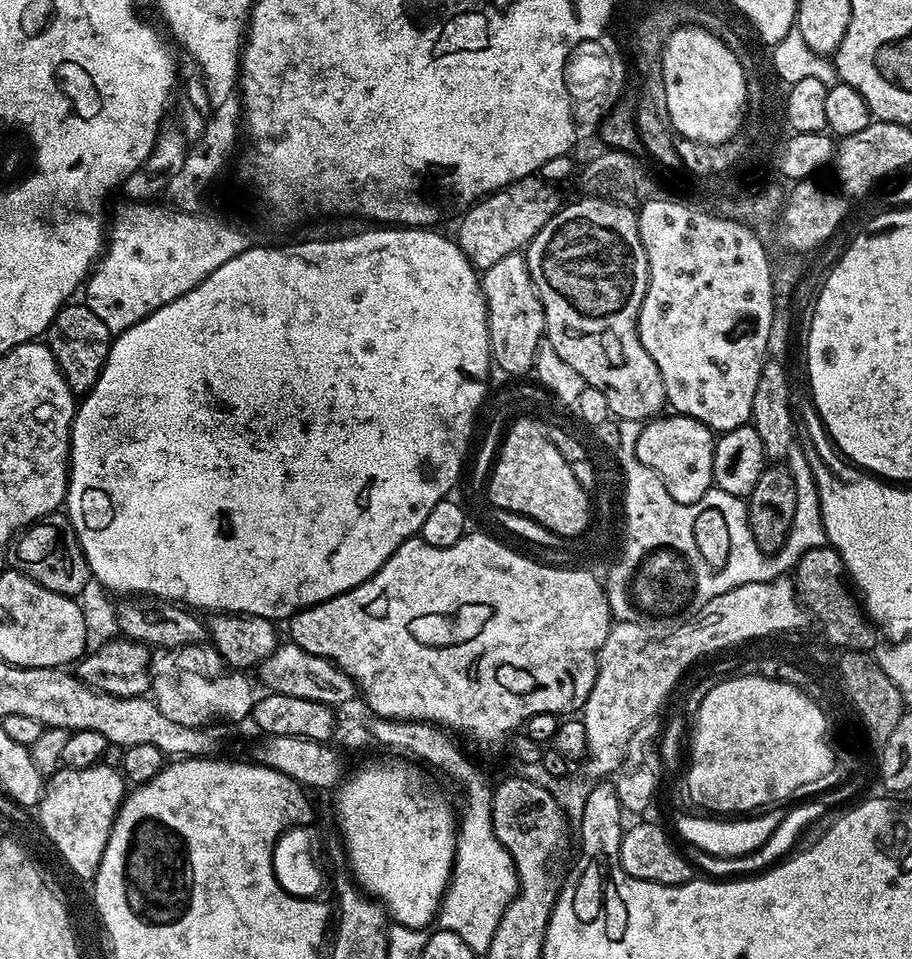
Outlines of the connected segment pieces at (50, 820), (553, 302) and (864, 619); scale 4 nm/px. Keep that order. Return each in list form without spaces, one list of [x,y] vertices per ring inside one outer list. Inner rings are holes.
[[[103,762],[85,768],[61,766],[47,777],[38,805],[40,824],[74,875],[88,881],[95,877],[125,795],[123,775]]]
[[[583,199],[576,200],[573,204],[565,203],[561,207],[560,212],[554,214],[554,218],[550,218],[550,222],[546,222],[546,226],[542,226],[542,230],[538,230],[538,234],[528,243],[526,249],[530,278],[538,290],[538,298],[544,307],[546,344],[547,347],[556,351],[558,358],[562,358],[562,362],[566,362],[566,366],[570,366],[570,370],[574,370],[580,376],[581,381],[587,387],[597,388],[602,390],[602,394],[606,394],[609,413],[617,421],[639,420],[647,422],[659,417],[665,411],[668,395],[664,389],[662,374],[658,370],[654,358],[650,358],[650,354],[646,354],[646,346],[642,346],[640,331],[636,325],[640,317],[642,298],[646,298],[646,290],[648,289],[648,259],[646,258],[646,250],[642,246],[642,238],[640,237],[640,218],[637,209],[627,204],[616,204],[613,200]]]
[[[825,546],[806,550],[794,566],[794,583],[797,596],[812,605],[816,616],[824,620],[825,628],[838,650],[871,653],[877,647],[878,629],[866,615],[857,593],[850,587],[844,563],[835,548]]]

